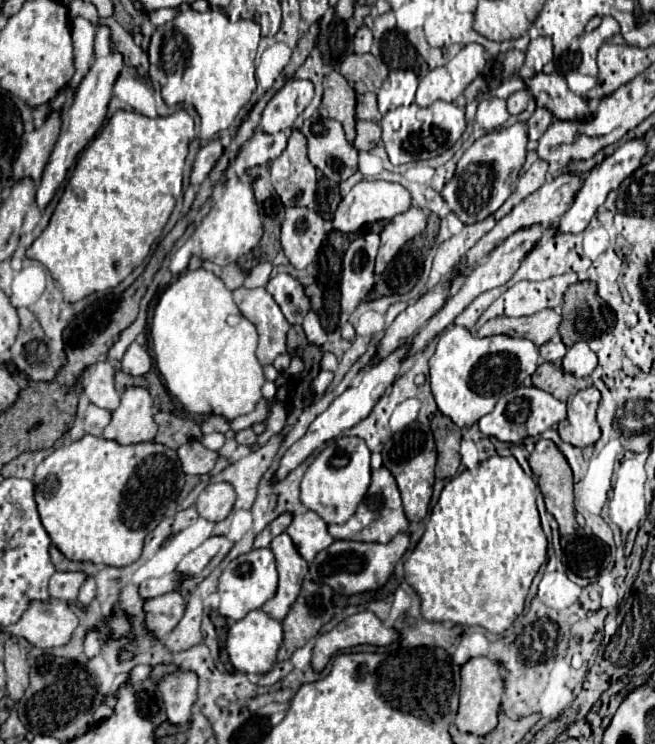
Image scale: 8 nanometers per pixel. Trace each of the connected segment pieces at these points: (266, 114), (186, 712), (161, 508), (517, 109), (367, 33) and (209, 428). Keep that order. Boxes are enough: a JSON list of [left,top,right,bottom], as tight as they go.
[[259,80,315,134],[159,670,197,726],[33,436,185,566],[507,90,529,116],[351,26,373,54],[201,416,229,434]]

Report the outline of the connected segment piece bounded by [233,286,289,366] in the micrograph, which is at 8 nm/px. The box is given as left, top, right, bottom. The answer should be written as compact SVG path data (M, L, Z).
M237 288L233 290L233 300L241 314L255 324L259 332L259 346L257 346L257 358L263 366L273 364L273 360L279 354L287 352L287 330L289 322L285 322L285 316L281 314L281 308L273 300L273 296L265 288Z

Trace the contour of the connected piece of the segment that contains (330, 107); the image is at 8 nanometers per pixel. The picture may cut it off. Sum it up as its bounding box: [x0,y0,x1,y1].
[319,72,355,140]

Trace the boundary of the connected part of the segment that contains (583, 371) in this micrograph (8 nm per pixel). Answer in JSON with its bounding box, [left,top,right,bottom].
[563,342,597,378]

